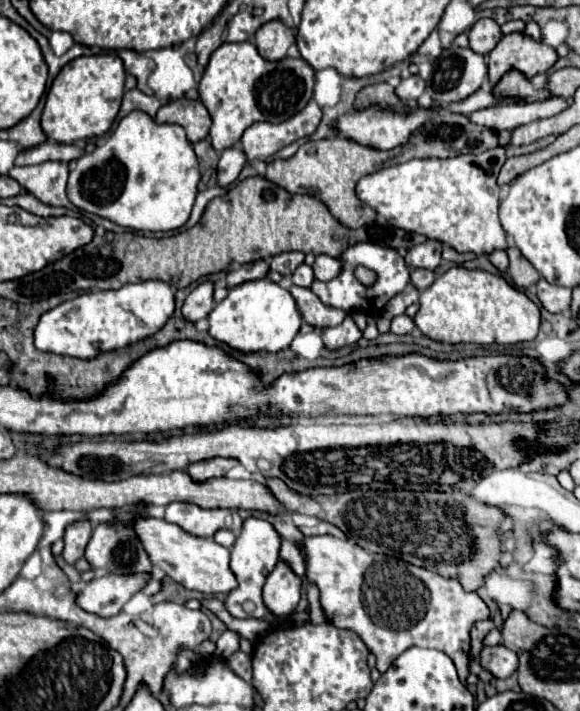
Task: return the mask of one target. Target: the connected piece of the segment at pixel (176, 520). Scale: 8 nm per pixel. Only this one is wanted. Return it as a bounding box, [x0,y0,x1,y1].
[164,503,242,537]

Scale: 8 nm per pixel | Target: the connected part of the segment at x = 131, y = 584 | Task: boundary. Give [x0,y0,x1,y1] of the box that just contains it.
[76,575,148,617]

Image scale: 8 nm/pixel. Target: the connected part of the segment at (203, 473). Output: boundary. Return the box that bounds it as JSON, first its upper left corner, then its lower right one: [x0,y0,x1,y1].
[186,459,238,481]

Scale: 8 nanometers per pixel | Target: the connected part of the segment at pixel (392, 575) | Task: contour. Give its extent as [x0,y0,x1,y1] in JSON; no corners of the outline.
[298,535,490,683]

